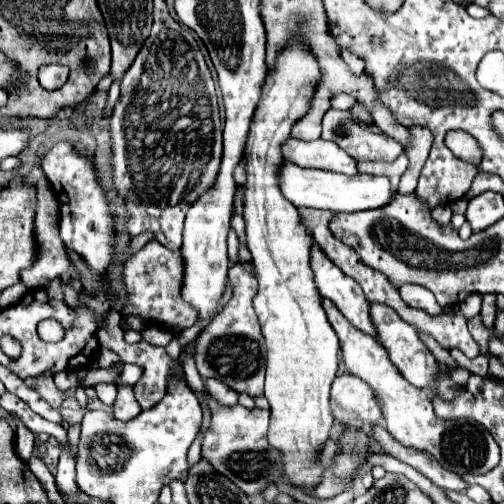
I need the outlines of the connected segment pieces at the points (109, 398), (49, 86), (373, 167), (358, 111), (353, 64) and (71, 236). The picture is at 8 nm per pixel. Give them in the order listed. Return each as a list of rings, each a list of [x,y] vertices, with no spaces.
[[[100,383],[94,386],[96,394],[102,402],[106,404],[114,404],[114,400],[117,397],[117,388],[113,383]]]
[[[42,66],[38,80],[46,90],[56,90],[66,82],[66,66]]]
[[[402,154],[394,162],[358,162],[358,172],[386,176],[390,180],[390,184],[392,184],[392,190],[396,190],[398,182],[400,182],[400,176],[404,174],[406,166],[408,166],[408,156]]]
[[[356,100],[356,104],[350,108],[350,112],[352,112],[352,116],[356,116],[356,120],[362,120],[364,124],[374,124],[372,112],[360,100]]]
[[[342,50],[342,60],[348,64],[348,68],[352,70],[354,76],[360,76],[364,72],[364,60],[358,58],[354,52],[350,50]]]
[[[56,144],[52,146],[52,150],[44,156],[42,160],[42,170],[48,176],[56,196],[64,196],[60,200],[60,238],[64,240],[64,244],[72,250],[76,250],[96,272],[102,272],[110,258],[112,258],[112,214],[106,208],[106,198],[102,192],[102,186],[98,184],[96,178],[96,170],[94,164],[88,162],[86,158],[82,158],[78,152],[74,152],[74,148],[70,144]]]

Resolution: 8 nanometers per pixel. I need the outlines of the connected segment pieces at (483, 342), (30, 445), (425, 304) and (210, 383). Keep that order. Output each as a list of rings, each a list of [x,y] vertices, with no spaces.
[[[476,316],[476,318],[472,318],[472,320],[478,320],[478,328],[470,328],[470,332],[472,332],[472,336],[474,336],[474,340],[478,342],[478,346],[480,346],[480,354],[488,354],[488,338],[490,338],[490,332],[482,326],[482,320],[480,320],[480,316]]]
[[[12,414],[13,418],[16,421],[16,450],[18,450],[18,454],[24,458],[24,460],[28,460],[26,456],[32,456],[34,454],[34,434],[22,424],[22,421],[18,418],[18,416]]]
[[[402,284],[400,294],[402,294],[402,300],[408,302],[408,306],[422,308],[430,314],[440,314],[442,312],[442,308],[436,304],[436,298],[432,296],[432,292],[428,292],[426,288],[422,288],[418,284]]]
[[[208,378],[204,384],[206,384],[208,394],[210,394],[218,404],[232,406],[232,404],[238,402],[238,392],[234,392],[232,388],[228,388],[224,382],[220,382],[220,380],[216,380],[216,378]]]

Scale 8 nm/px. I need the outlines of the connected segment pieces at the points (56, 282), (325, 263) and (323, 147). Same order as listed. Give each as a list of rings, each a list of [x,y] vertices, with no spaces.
[[[56,276],[54,280],[50,280],[48,284],[46,284],[46,292],[48,292],[48,296],[52,296],[52,298],[56,298],[56,300],[64,300],[64,292],[62,292],[62,278],[60,276]]]
[[[312,244],[310,268],[314,272],[318,292],[330,298],[356,328],[364,330],[370,336],[376,336],[376,330],[372,328],[372,320],[368,314],[370,302],[366,300],[362,288],[340,268],[336,268],[336,264],[332,264],[332,260],[324,256],[324,250],[318,244]]]
[[[286,140],[282,144],[282,154],[286,160],[302,166],[302,168],[322,168],[342,174],[356,174],[356,162],[338,146],[328,140]]]

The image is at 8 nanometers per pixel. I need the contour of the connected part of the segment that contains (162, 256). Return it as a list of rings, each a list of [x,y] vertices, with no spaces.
[[[150,240],[140,252],[128,258],[122,266],[122,284],[126,288],[128,300],[126,300],[126,306],[120,310],[120,314],[124,318],[140,316],[150,324],[160,324],[168,328],[172,326],[190,328],[196,322],[196,310],[190,308],[180,298],[182,270],[184,270],[184,264],[182,264],[180,252],[170,252],[168,248],[160,246],[158,240]]]

